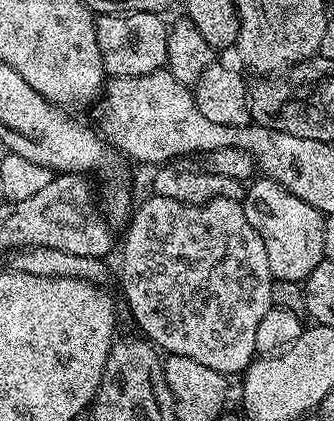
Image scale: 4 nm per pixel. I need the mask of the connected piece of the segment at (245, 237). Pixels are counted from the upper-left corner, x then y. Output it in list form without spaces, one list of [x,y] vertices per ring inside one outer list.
[[[149,194],[149,199],[140,208],[131,212],[127,220],[128,232],[124,235],[124,248],[120,251],[120,287],[124,290],[124,299],[128,302],[128,311],[136,318],[136,323],[145,331],[143,334],[161,352],[169,355],[181,355],[190,357],[190,361],[199,361],[226,377],[239,376],[244,372],[249,363],[257,358],[256,342],[254,336],[258,334],[258,324],[262,317],[272,308],[273,277],[270,273],[270,261],[266,261],[266,245],[262,245],[262,237],[254,233],[254,229],[246,221],[243,202],[235,199],[212,199],[209,203],[183,203],[182,201],[170,201],[170,197]]]

